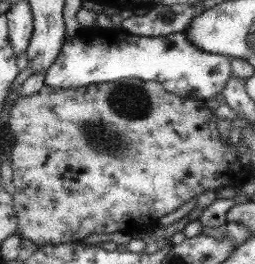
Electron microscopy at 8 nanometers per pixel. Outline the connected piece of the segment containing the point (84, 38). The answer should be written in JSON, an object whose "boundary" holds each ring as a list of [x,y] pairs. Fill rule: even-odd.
{"boundary":[[[95,25],[91,28],[81,28],[74,36],[69,36],[64,40],[59,55],[49,66],[49,69],[44,71],[43,79],[44,85],[67,89],[85,87],[89,84],[113,83],[120,79],[137,78],[144,82],[156,81],[170,94],[205,101],[219,93],[231,75],[229,56],[201,51],[194,44],[189,43],[184,32],[157,37],[141,37],[125,32],[121,27],[105,29]]]}

